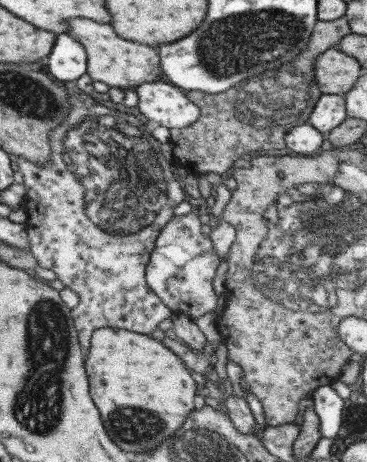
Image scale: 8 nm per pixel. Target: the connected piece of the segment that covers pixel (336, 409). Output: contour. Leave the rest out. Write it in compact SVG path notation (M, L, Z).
M323 385L313 392L315 412L318 414L321 426L321 437L334 439L343 432L343 407L345 399L337 395L331 385Z

